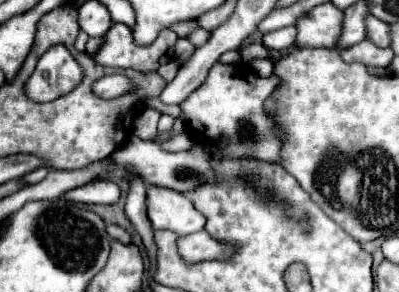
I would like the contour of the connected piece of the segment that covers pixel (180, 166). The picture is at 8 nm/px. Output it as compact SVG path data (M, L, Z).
M128 136L128 142L124 142L116 152L114 152L114 160L118 160L120 168L130 168L138 172L138 176L144 180L146 186L154 184L154 186L164 186L164 188L172 188L178 192L190 192L196 190L202 184L212 184L216 180L214 176L214 168L210 164L212 154L208 152L208 148L194 144L188 150L182 152L164 152L160 150L158 142L146 142L146 140L138 140L138 136Z

